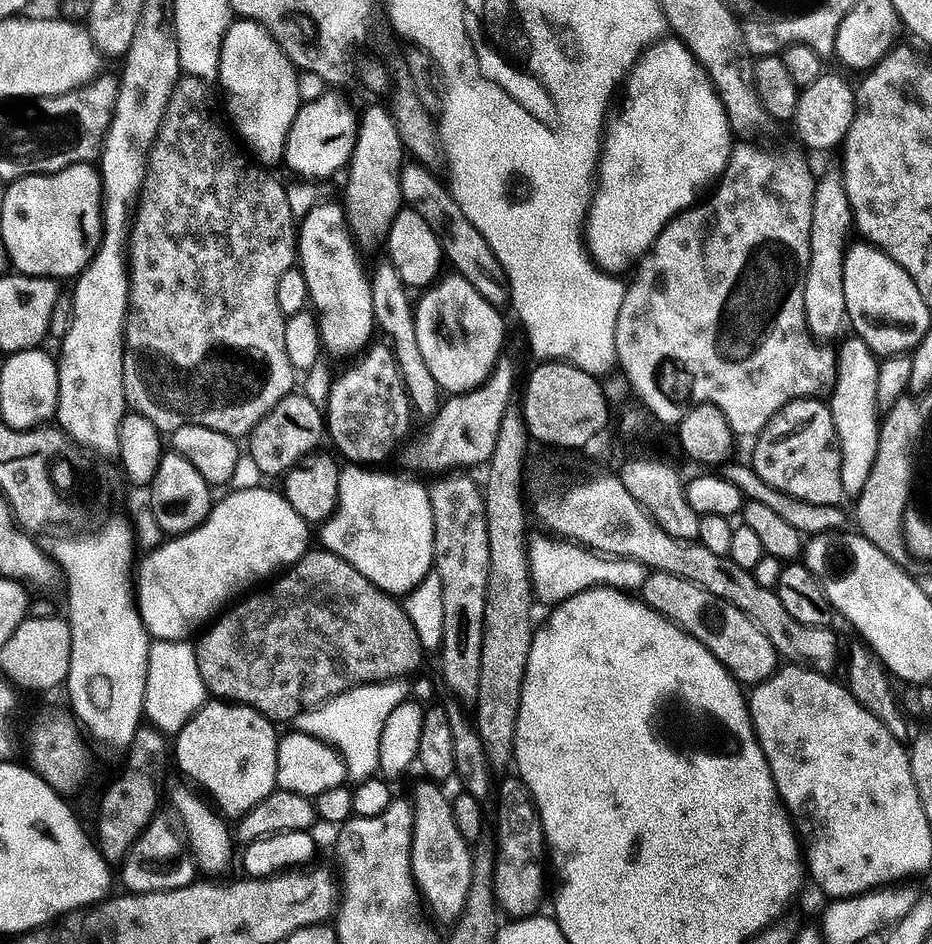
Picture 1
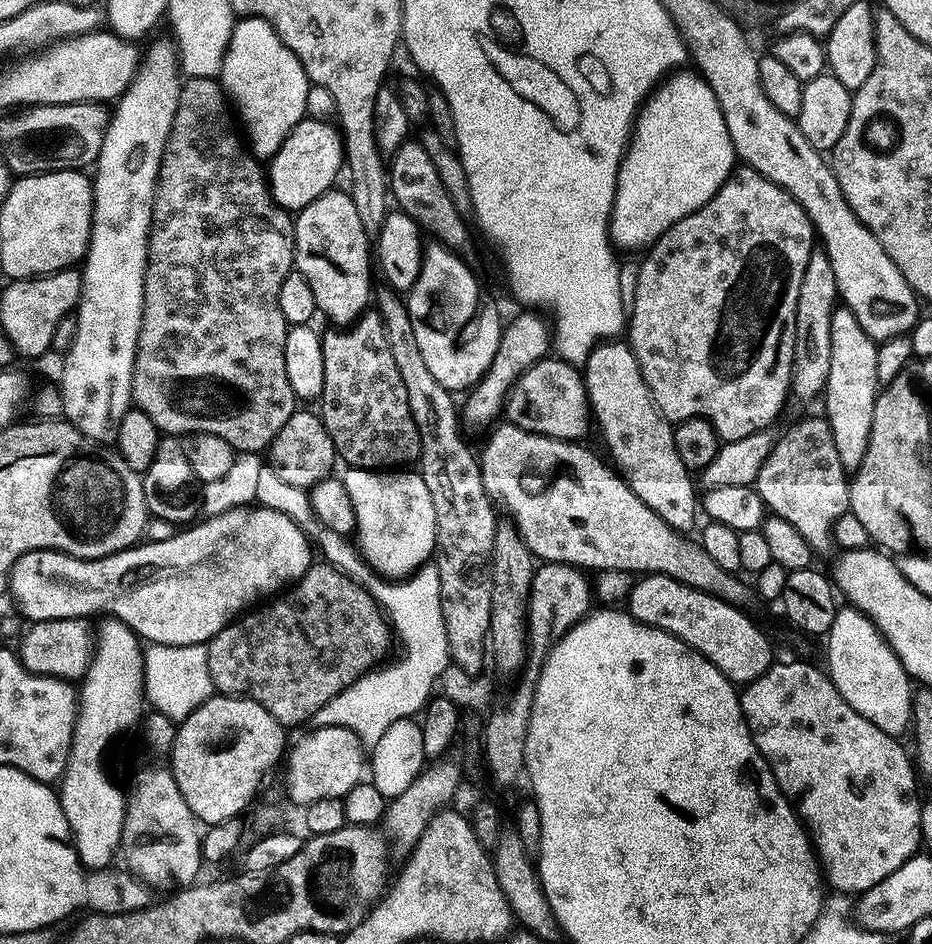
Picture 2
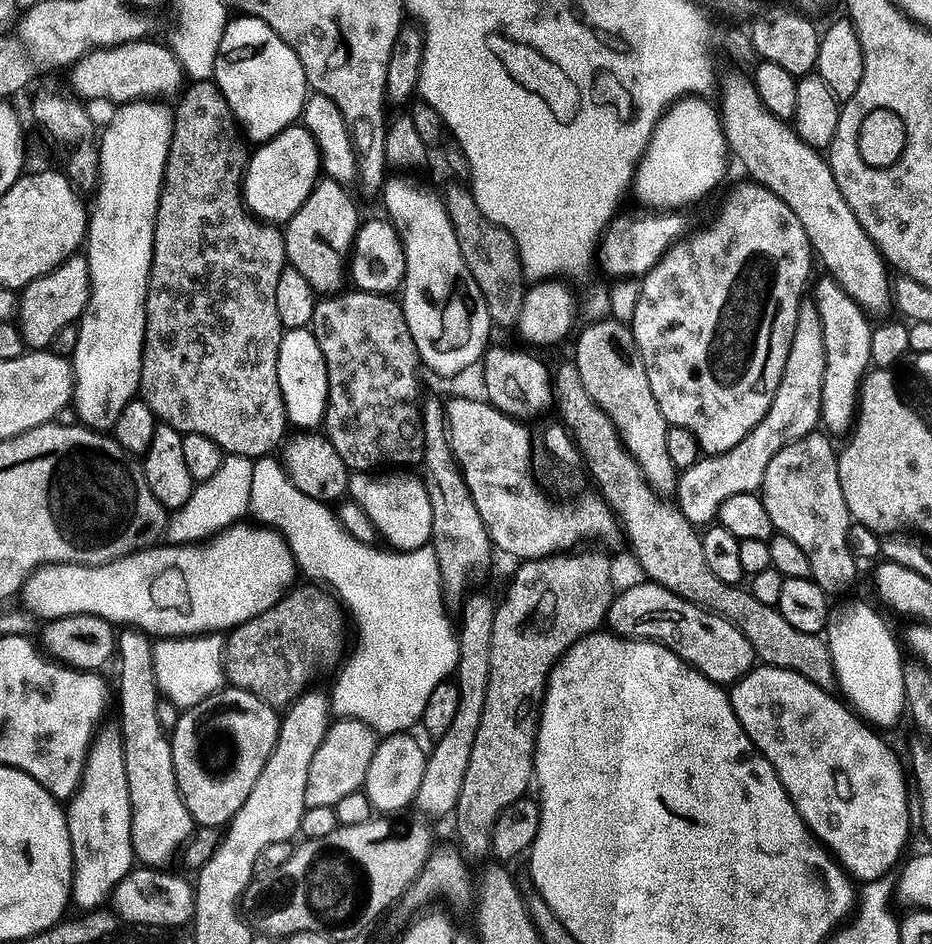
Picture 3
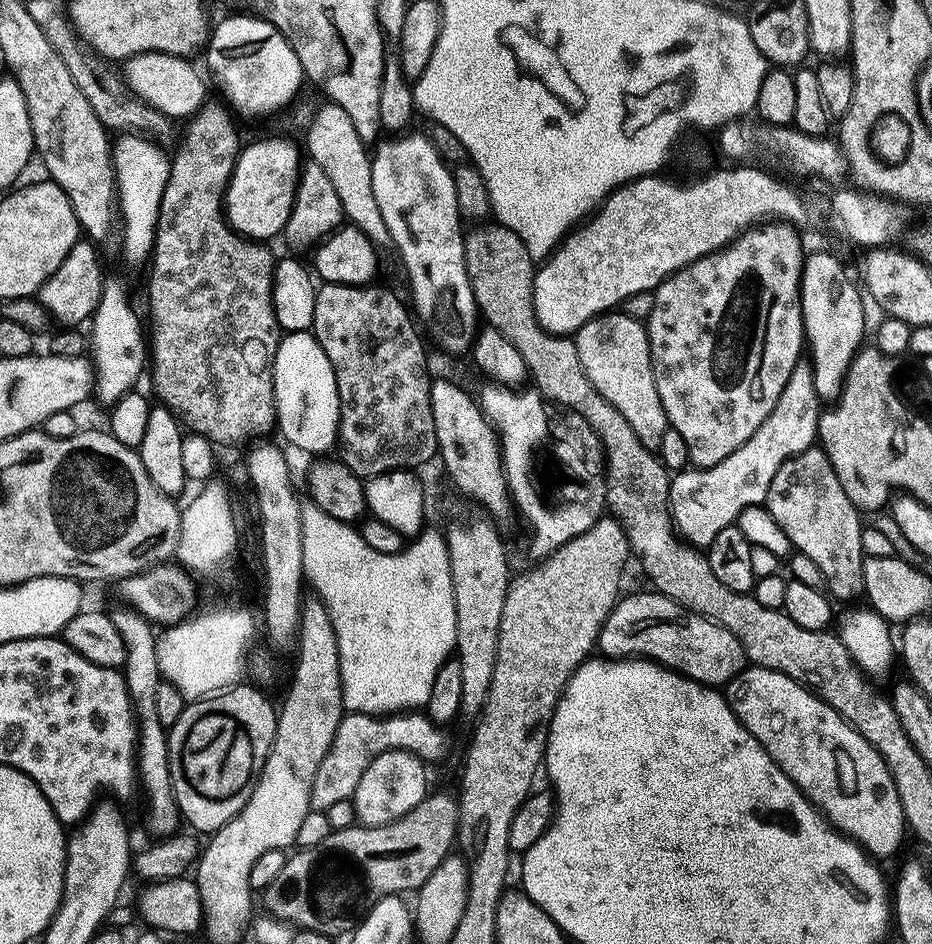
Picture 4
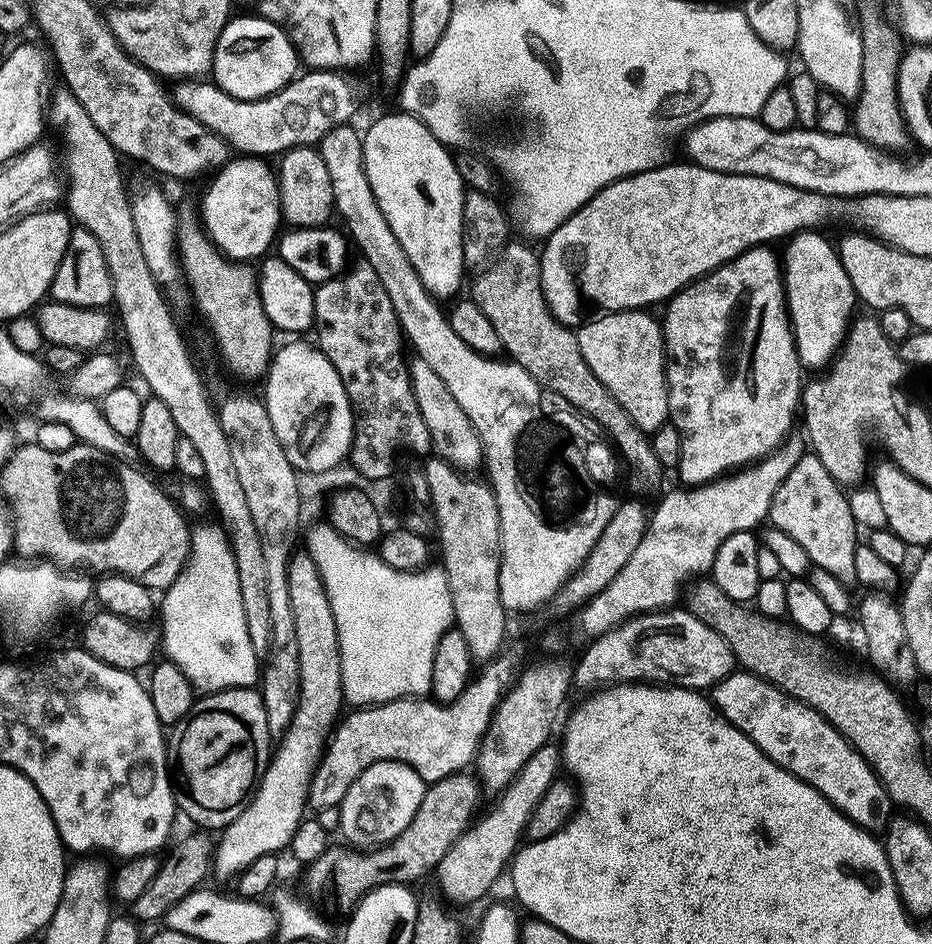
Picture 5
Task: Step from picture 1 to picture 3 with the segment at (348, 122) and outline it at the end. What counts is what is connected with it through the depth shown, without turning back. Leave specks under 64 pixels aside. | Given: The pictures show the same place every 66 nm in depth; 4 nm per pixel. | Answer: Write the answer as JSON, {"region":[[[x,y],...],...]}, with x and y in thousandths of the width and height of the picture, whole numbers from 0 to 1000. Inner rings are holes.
{"region":[[[317,131],[291,149],[278,154],[267,166],[262,185],[262,214],[276,232],[297,239],[308,238],[328,216],[328,211],[333,210],[333,206],[342,195],[345,183],[345,167],[336,142],[327,133]]]}

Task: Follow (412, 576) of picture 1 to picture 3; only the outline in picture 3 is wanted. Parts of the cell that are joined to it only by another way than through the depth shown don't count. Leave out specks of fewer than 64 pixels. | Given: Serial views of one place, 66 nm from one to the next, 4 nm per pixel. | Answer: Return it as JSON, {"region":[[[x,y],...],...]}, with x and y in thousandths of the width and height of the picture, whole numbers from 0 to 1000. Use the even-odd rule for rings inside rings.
{"region":[[[414,500],[411,502],[381,501],[376,507],[374,524],[388,536],[401,553],[407,569],[414,572],[424,584],[444,584],[460,577],[465,566],[465,542],[456,510],[440,500]]]}

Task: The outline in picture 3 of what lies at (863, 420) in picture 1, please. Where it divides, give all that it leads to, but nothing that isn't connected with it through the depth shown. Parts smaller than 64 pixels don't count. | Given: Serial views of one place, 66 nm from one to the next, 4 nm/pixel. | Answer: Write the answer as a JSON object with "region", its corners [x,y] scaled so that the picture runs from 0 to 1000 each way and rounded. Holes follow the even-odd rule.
{"region":[[[886,294],[877,303],[873,317],[882,337],[886,358],[886,409],[882,409],[882,449],[894,463],[906,464],[913,459],[917,450],[923,434],[923,412],[928,398],[937,389],[933,362],[938,343],[937,340],[931,340],[935,339],[932,332],[923,326],[921,320],[916,320],[916,316],[894,294]]]}

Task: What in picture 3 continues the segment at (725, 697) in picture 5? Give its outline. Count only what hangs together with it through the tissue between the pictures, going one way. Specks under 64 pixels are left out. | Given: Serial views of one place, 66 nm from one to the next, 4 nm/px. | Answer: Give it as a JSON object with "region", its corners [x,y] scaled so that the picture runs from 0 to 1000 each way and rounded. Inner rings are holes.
{"region":[[[812,706],[805,714],[800,714],[791,725],[784,726],[783,736],[788,756],[792,756],[792,765],[800,773],[800,778],[807,783],[807,788],[813,793],[830,811],[843,841],[852,850],[863,873],[870,878],[872,886],[896,907],[901,918],[914,929],[918,934],[939,934],[950,931],[953,924],[961,914],[965,916],[971,910],[970,897],[974,894],[974,889],[979,886],[979,864],[981,869],[981,856],[974,853],[974,826],[970,823],[972,814],[966,810],[966,805],[961,802],[961,797],[947,784],[945,776],[939,770],[932,769],[923,758],[900,736],[894,735],[889,730],[878,727],[869,722],[859,712],[843,710],[842,708],[830,708],[827,706]]]}

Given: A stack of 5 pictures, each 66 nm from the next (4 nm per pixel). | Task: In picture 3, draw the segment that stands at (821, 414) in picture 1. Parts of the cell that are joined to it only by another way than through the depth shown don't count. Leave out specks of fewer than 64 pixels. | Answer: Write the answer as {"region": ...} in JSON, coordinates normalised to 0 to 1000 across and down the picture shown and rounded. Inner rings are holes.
{"region":[[[877,456],[856,468],[844,470],[835,481],[835,485],[826,489],[822,498],[818,529],[826,549],[829,550],[832,563],[838,568],[848,570],[856,578],[861,578],[865,591],[869,591],[871,613],[876,615],[876,620],[889,633],[906,633],[911,630],[909,627],[918,619],[921,594],[910,576],[916,552],[912,544],[912,536],[908,536],[908,523],[903,523],[899,475],[893,469],[895,466],[892,461]]]}

